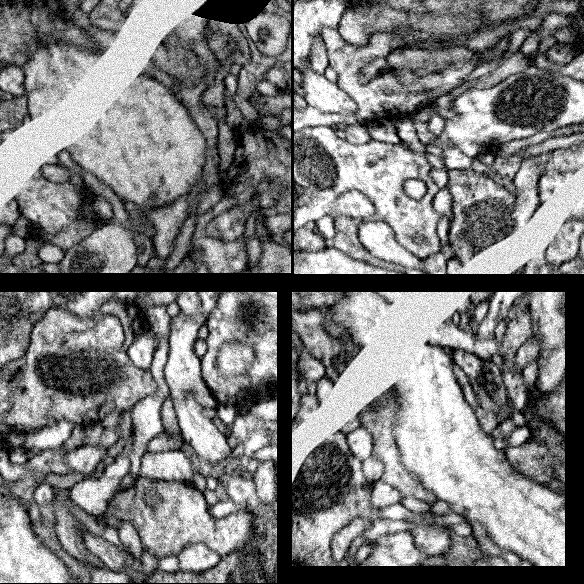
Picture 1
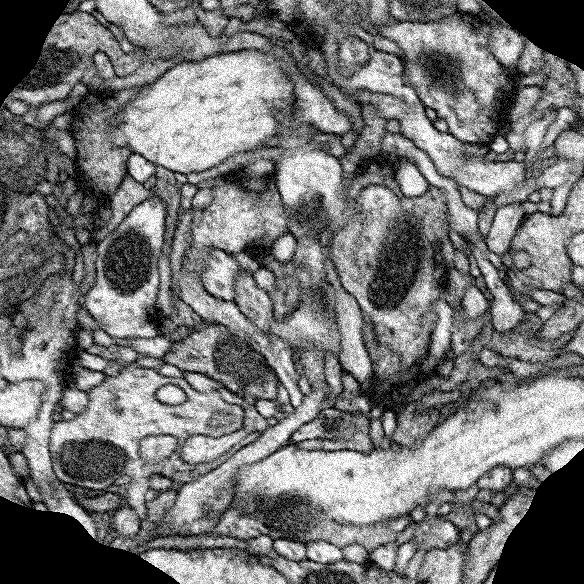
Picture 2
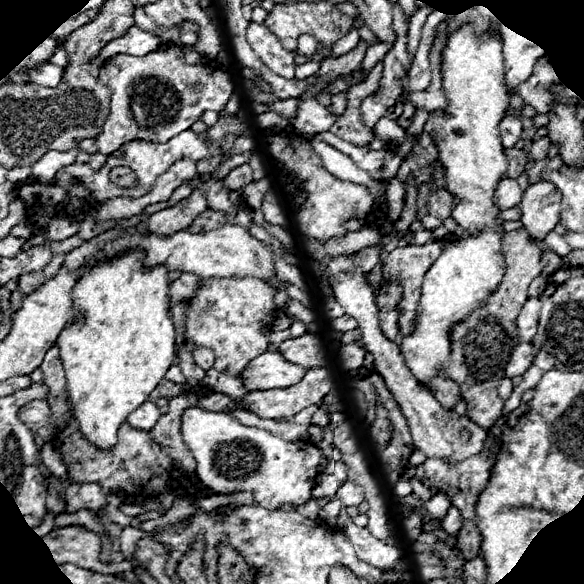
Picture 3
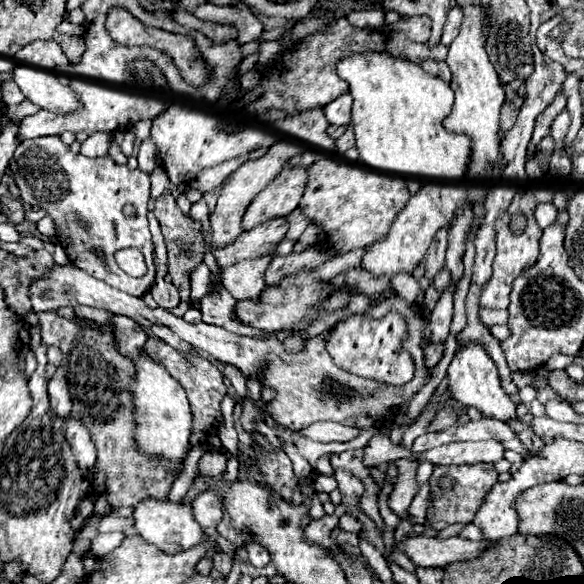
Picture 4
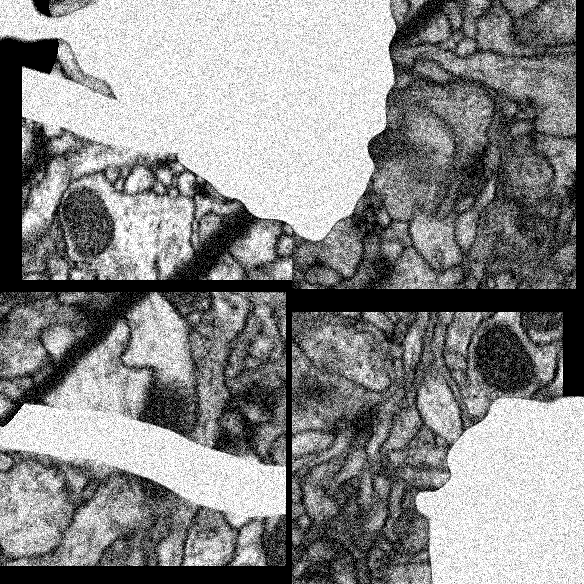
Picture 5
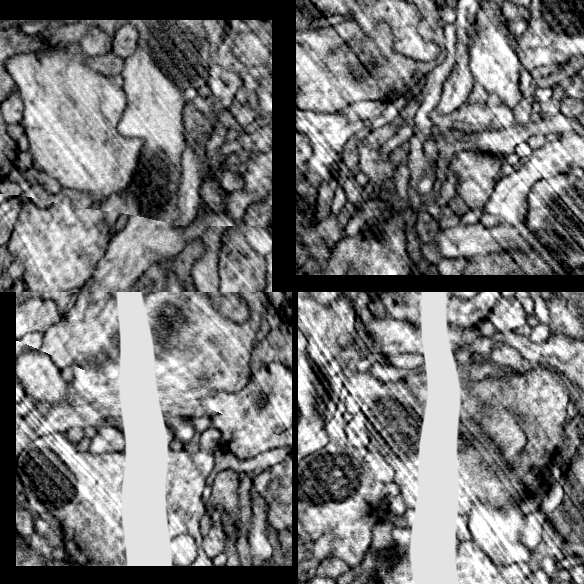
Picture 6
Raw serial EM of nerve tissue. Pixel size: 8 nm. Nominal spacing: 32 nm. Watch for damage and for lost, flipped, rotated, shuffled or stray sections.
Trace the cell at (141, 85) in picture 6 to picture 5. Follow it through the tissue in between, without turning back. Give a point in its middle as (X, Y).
(160, 340)

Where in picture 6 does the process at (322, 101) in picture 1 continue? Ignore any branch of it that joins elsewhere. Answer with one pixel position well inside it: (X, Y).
(34, 367)

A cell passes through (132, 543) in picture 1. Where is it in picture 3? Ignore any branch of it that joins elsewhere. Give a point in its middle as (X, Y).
(344, 44)

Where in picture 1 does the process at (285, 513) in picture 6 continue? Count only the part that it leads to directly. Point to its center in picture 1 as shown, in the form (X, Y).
(564, 244)

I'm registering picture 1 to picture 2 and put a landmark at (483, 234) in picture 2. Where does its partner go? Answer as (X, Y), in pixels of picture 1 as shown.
(149, 446)

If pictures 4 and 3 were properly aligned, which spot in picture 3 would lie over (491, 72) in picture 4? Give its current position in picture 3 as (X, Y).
(16, 319)

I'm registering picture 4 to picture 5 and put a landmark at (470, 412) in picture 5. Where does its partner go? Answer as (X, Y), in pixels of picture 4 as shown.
(509, 364)

